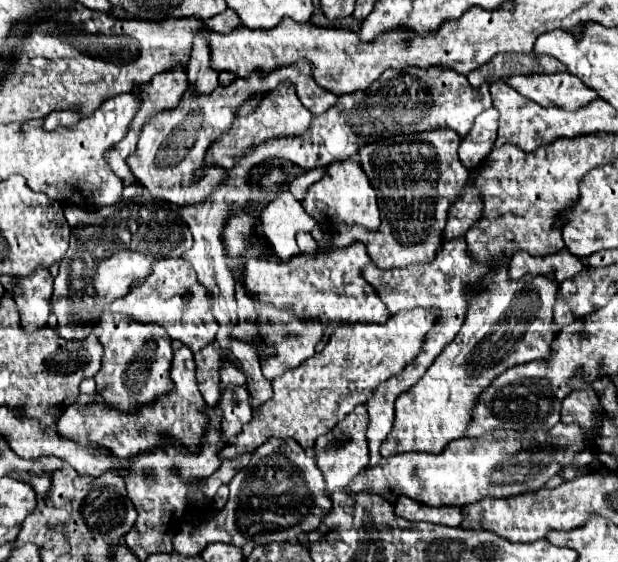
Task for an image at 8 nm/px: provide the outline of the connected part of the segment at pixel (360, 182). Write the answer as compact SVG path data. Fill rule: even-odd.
M345 160L345 162L333 162L327 168L327 174L311 184L307 188L307 194L301 202L303 210L317 218L317 224L333 230L337 226L363 226L367 230L377 230L379 226L379 206L377 196L369 180L365 178L365 172L361 170L357 160Z

